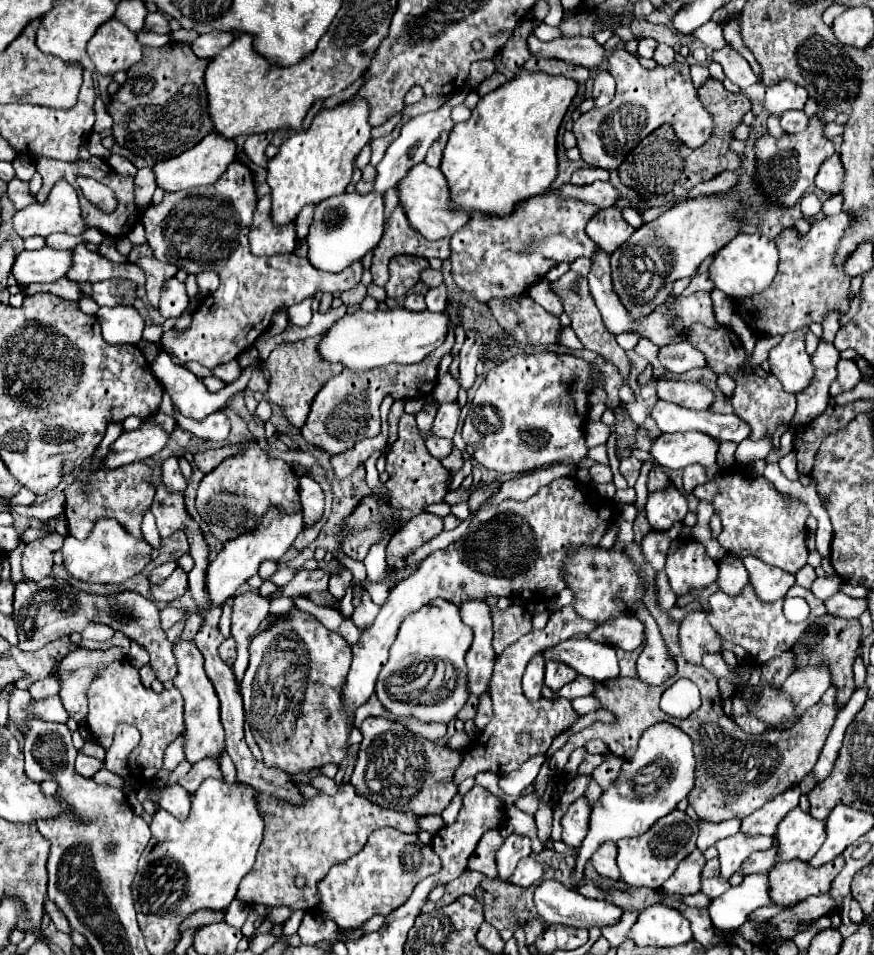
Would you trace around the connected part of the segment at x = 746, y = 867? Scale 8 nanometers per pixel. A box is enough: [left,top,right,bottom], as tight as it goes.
[731,848,775,886]

